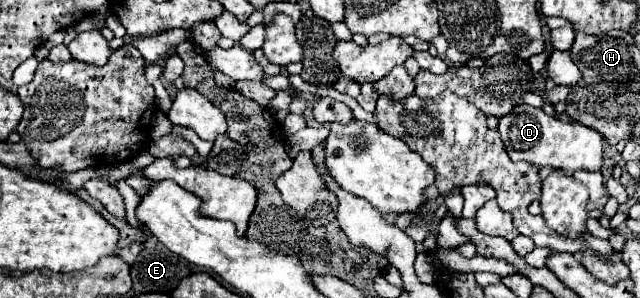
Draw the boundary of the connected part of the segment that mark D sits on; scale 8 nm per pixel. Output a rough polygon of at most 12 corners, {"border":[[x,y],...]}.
{"border":[[521,103],[499,119],[515,163],[601,171],[605,139]]}

